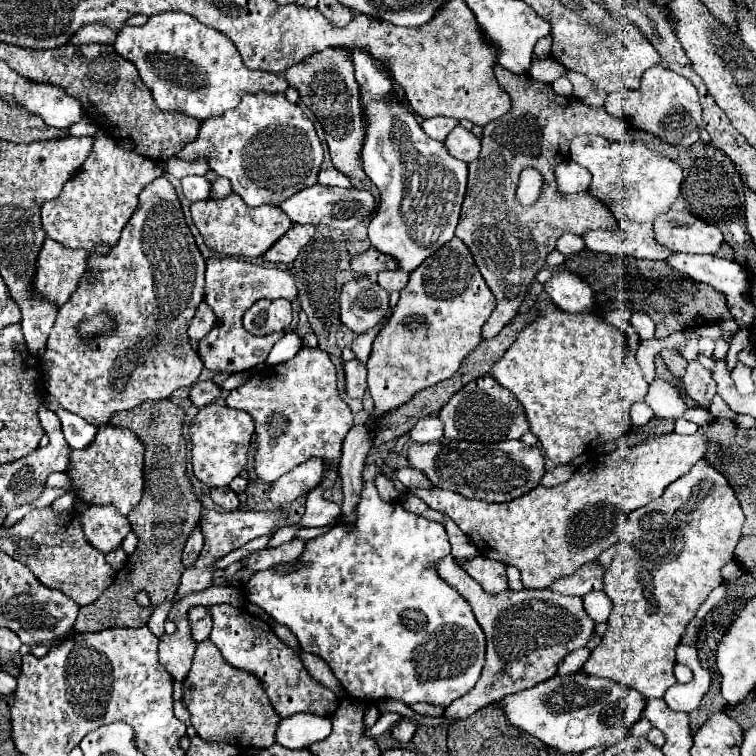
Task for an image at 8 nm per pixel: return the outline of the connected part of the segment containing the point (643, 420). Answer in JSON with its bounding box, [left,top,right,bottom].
[632,402,654,426]

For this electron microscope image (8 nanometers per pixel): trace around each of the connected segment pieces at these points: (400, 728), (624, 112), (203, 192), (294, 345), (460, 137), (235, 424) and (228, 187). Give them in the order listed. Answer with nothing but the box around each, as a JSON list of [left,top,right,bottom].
[[392,718,418,742],[604,66,702,148],[182,176,210,202],[266,332,302,366],[444,126,480,162],[190,404,254,488],[212,178,232,198]]

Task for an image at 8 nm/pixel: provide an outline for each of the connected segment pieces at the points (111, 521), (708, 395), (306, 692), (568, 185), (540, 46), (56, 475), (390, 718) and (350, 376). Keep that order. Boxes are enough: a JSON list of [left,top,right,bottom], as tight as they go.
[[82,504,130,554],[682,362,716,408],[212,606,338,716],[556,160,592,194],[532,36,552,60],[46,472,72,490],[364,712,400,738],[344,360,366,398]]

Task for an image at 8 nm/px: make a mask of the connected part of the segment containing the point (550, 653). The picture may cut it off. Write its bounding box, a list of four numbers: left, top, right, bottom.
[438,556,594,722]

